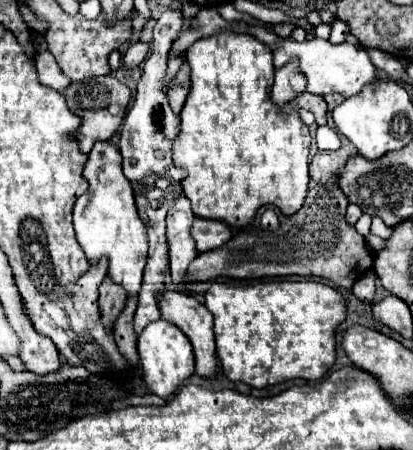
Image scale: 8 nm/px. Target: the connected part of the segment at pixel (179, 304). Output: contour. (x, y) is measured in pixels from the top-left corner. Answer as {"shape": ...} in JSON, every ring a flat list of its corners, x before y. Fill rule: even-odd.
{"shape":[[164,288,158,292,158,306,164,320,178,326,192,342,196,356,196,374,212,376,216,372,216,346,212,314,194,296]]}

